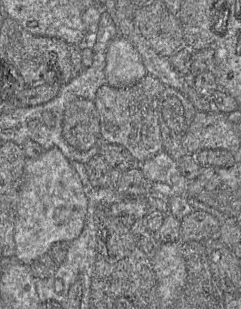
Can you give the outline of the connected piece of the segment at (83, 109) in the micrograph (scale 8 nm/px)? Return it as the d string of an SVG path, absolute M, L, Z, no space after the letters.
M78 98L67 106L62 134L65 141L79 151L87 151L99 141L99 114L93 101Z

